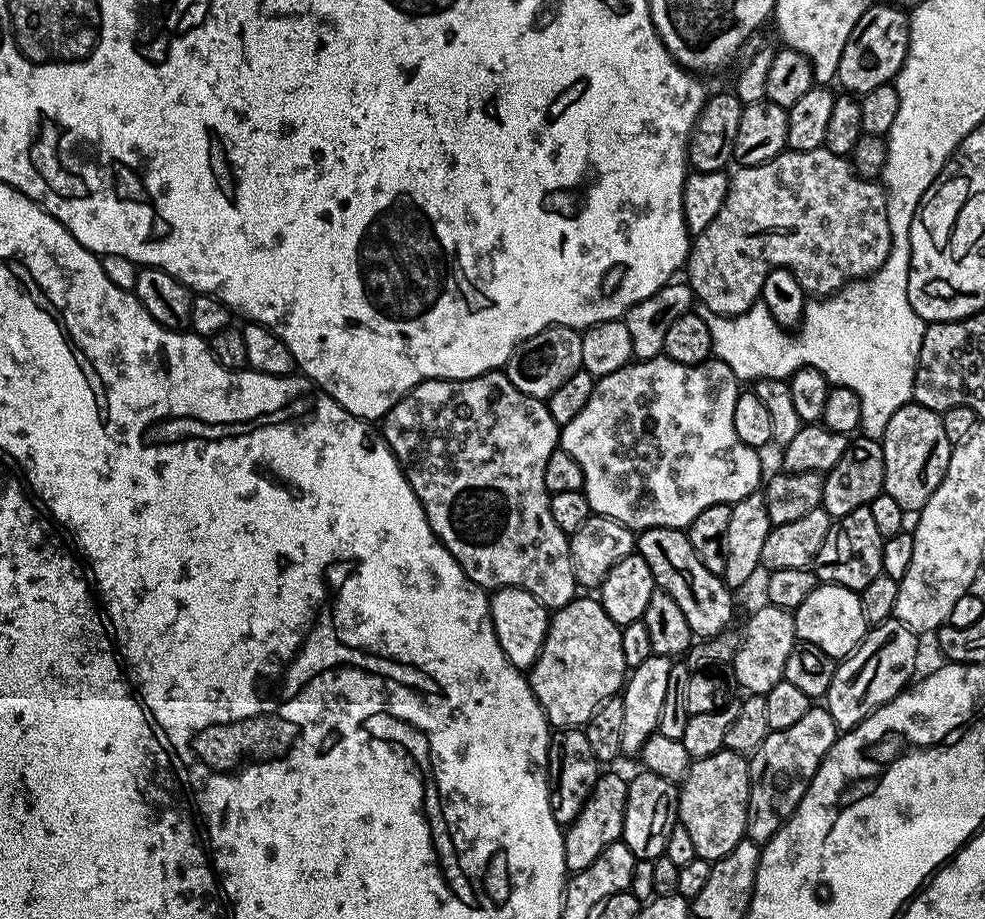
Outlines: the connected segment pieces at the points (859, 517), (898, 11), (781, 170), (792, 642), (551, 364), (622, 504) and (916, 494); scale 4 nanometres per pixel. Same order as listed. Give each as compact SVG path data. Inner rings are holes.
M868 507L850 510L850 514L833 519L830 534L826 534L826 542L822 542L822 550L818 550L814 561L817 581L861 592L883 573L882 546L885 539L885 536L878 534L874 514L870 514Z
M876 2L858 18L850 38L846 38L846 46L842 46L842 58L836 71L836 80L843 91L863 94L874 90L874 86L895 81L908 53L908 17L909 13L895 3Z
M824 147L801 152L785 150L779 152L770 162L749 168L737 167L735 171L736 173L734 171L731 173L726 202L722 202L722 210L718 210L714 222L710 222L710 226L706 226L706 230L702 230L702 234L698 234L691 241L686 261L686 273L688 272L686 283L692 289L693 297L699 303L706 305L716 316L737 316L750 310L750 306L760 300L762 282L766 282L766 274L770 274L772 268L790 270L794 274L794 278L798 278L798 282L804 287L805 293L816 298L823 298L831 296L833 292L839 292L844 285L851 284L853 280L863 280L871 276L882 266L882 262L886 262L892 245L890 222L886 214L888 197L877 181L864 180L861 176L856 175L856 169L853 168L851 159L838 154L830 154L830 150L826 150Z
M763 606L742 627L738 654L732 659L730 671L736 683L745 693L765 696L778 682L784 679L786 658L796 645L796 618L789 609Z
M553 324L552 327L542 330L530 338L526 338L526 342L522 342L513 350L506 365L506 374L510 378L510 382L514 382L514 386L518 386L518 390L522 390L522 394L530 394L534 398L547 401L548 396L554 394L554 390L558 390L558 386L562 386L562 382L566 382L574 373L581 371L581 369L581 333L575 328Z
M666 355L655 356L649 360L636 360L630 362L626 366L622 366L618 370L614 370L614 374L606 374L599 377L594 386L594 394L590 394L590 402L586 402L586 406L582 406L582 410L578 410L575 418L570 418L570 422L566 422L560 429L559 447L566 450L566 454L570 454L570 458L578 461L578 466L582 466L582 478L584 479L584 490L586 498L590 502L593 513L598 516L605 516L611 520L616 520L622 526L631 528L633 530L643 530L646 528L679 528L681 530L687 529L690 522L694 522L694 518L698 518L698 514L702 514L702 510L706 510L706 506L714 506L715 504L737 504L742 498L749 496L751 492L757 491L762 484L762 476L760 480L760 456L761 453L757 449L746 446L746 442L742 442L742 438L738 438L738 434L734 430L734 402L738 402L742 388L738 383L736 376L730 370L730 366L726 366L726 362L709 358L704 360L701 364L683 364L682 362L674 362Z
M915 402L903 404L886 422L882 437L884 445L884 490L902 506L905 514L919 513L926 506L930 494L938 490L938 482L946 474L954 445L946 438L942 415Z

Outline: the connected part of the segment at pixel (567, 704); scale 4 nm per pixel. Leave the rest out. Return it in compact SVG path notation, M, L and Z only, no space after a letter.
M577 598L551 613L544 645L527 677L553 729L587 724L602 702L623 689L626 669L620 629L596 598Z

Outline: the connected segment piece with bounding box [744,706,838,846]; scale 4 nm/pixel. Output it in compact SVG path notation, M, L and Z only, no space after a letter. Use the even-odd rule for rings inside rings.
M813 706L794 726L771 732L748 760L748 809L746 810L747 839L765 845L778 834L783 824L796 813L798 802L806 794L818 766L830 746L836 741L838 729L827 707Z

